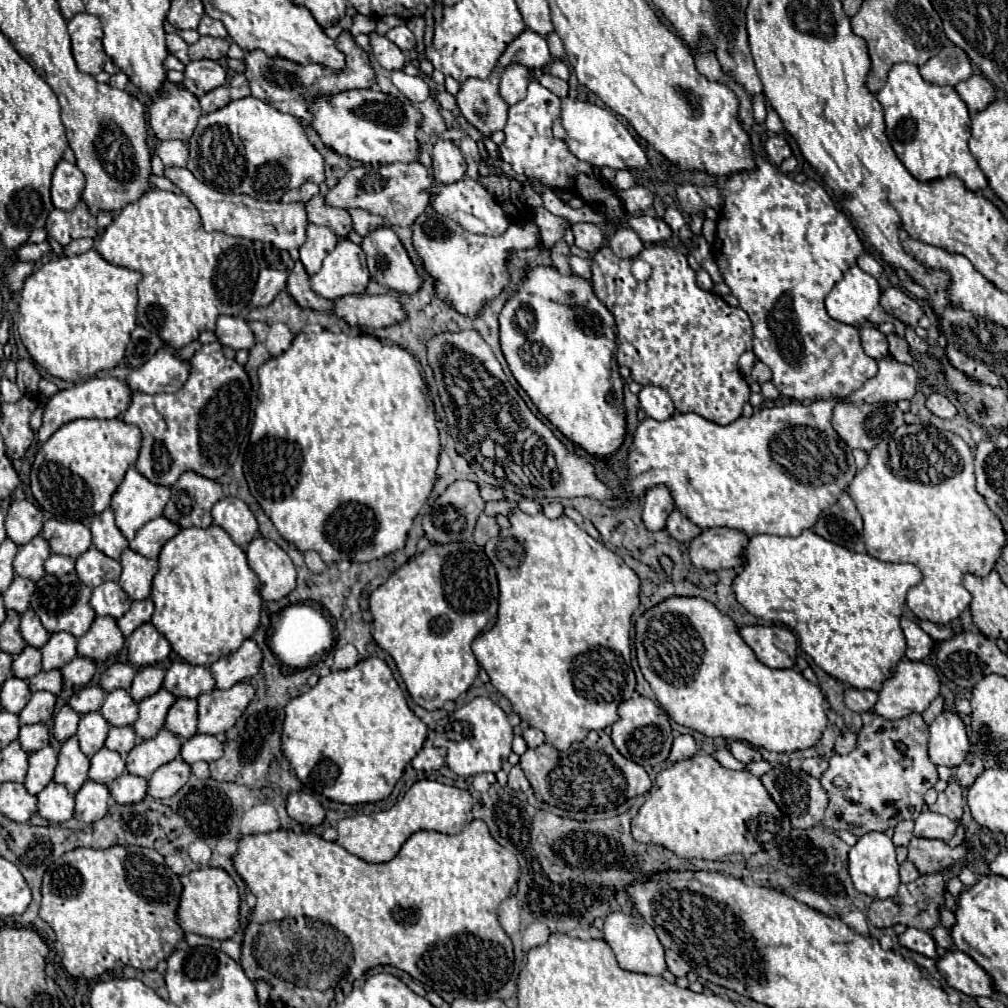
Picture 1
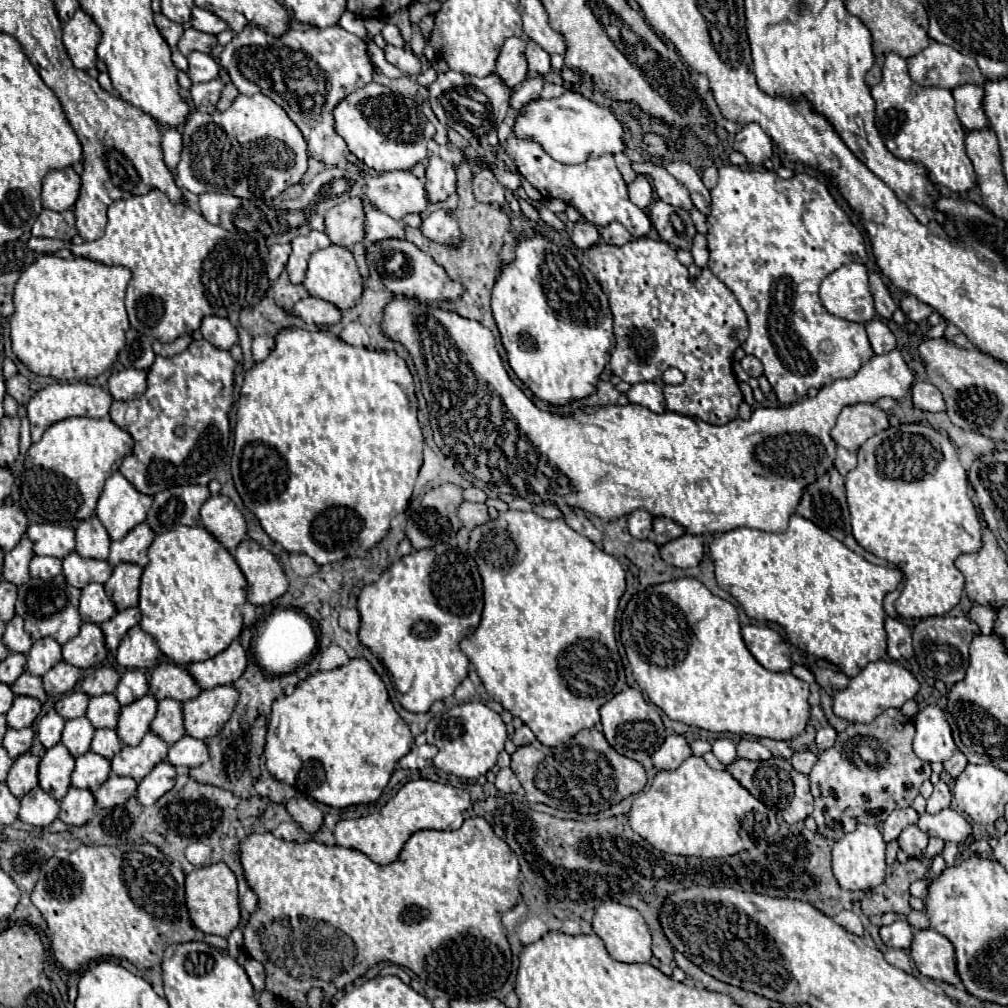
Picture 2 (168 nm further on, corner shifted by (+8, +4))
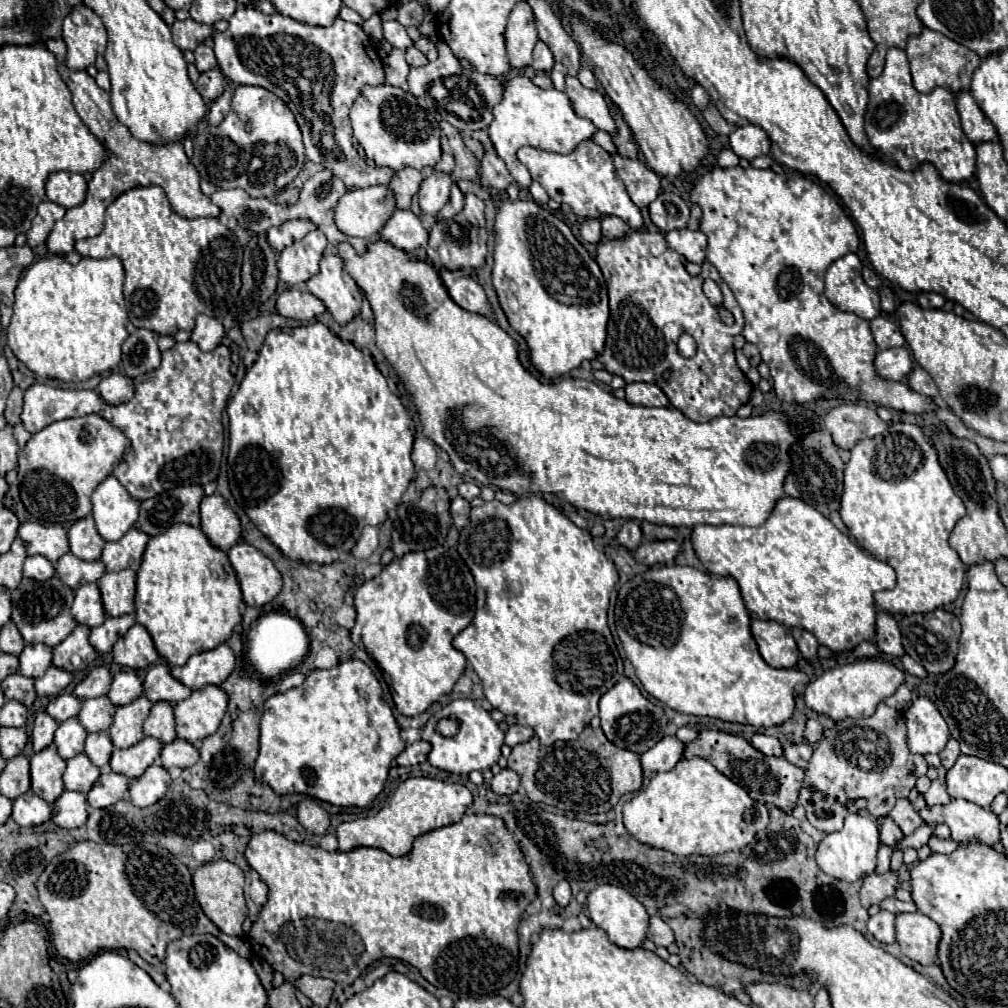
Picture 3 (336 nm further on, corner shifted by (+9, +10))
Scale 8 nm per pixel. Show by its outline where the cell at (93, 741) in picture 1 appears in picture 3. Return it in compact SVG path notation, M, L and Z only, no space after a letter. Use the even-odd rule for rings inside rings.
M76 717L64 721L56 729L56 751L62 759L70 759L84 751L86 729L76 721Z

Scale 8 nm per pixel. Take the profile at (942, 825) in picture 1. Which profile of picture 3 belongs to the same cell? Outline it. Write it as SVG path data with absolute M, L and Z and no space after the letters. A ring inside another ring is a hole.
M954 799L948 805L926 805L920 811L920 817L930 825L948 823L952 839L964 845L982 843L994 847L1000 843L998 817L992 811L964 799Z

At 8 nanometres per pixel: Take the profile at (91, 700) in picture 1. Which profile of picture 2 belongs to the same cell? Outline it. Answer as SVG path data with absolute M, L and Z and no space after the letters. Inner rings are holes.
M69 691L55 703L55 709L61 717L75 719L85 715L87 703L89 703L89 695L85 695L83 691Z

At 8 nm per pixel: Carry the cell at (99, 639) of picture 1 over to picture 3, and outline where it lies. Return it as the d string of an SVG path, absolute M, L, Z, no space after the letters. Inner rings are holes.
M76 625L76 629L52 649L52 665L68 673L86 671L96 659L96 651L88 643L88 633L90 629L86 625Z

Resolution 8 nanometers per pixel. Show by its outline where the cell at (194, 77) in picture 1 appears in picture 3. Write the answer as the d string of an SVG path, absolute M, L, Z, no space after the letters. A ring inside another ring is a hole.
M198 45L198 47L196 47L196 51L194 51L194 55L196 55L196 69L198 69L200 73L204 73L204 71L210 71L210 69L218 67L212 47Z

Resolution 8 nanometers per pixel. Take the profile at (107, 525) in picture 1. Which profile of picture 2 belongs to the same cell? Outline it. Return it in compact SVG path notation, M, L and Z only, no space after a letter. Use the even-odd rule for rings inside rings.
M97 515L81 521L75 533L77 533L75 551L79 555L91 557L91 559L107 559L109 557L111 537L107 535L107 531L105 531L103 523L97 519Z

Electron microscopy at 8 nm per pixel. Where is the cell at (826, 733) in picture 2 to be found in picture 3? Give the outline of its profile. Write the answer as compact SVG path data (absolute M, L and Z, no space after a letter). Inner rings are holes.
M810 717L808 721L806 721L806 729L804 729L804 737L806 737L806 741L808 743L818 743L820 739L822 739L822 725L818 723L818 719L816 717Z

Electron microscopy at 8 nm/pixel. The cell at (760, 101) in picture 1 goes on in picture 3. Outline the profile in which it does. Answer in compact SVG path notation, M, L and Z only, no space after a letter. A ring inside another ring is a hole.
M746 125L746 127L738 127L730 135L730 147L738 157L744 157L750 161L770 153L770 139L762 127Z

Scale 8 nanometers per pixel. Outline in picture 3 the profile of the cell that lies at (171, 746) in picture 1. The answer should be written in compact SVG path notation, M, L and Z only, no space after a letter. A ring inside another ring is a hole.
M144 737L140 743L128 749L114 749L110 767L114 773L120 773L128 779L138 779L160 757L160 749L160 741Z

